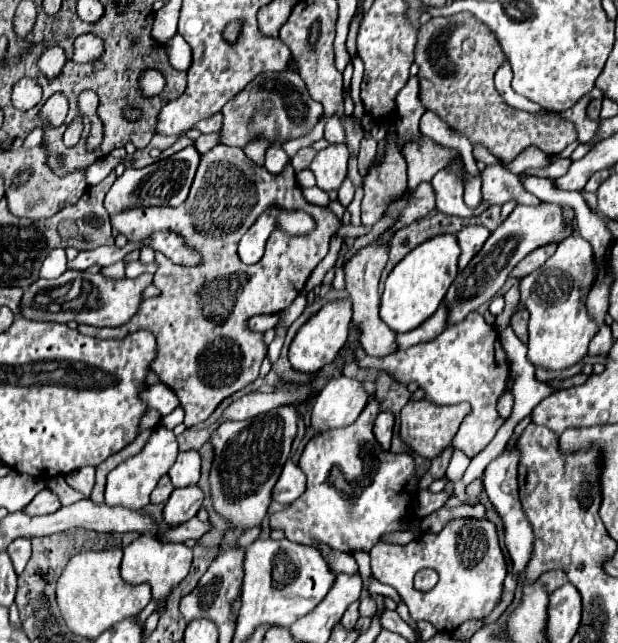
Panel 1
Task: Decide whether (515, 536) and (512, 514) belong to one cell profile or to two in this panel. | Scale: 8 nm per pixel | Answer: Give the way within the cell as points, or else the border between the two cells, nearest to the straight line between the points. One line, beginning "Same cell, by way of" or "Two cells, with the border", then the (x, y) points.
Same cell, by way of (512, 525)

